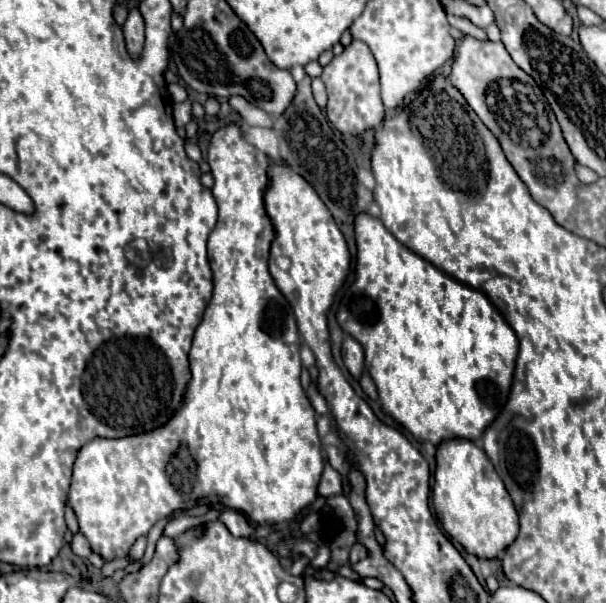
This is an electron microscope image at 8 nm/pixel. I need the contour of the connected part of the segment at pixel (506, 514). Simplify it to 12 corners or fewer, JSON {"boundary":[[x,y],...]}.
{"boundary":[[437,446],[433,508],[467,554],[497,558],[517,512],[485,452]]}

